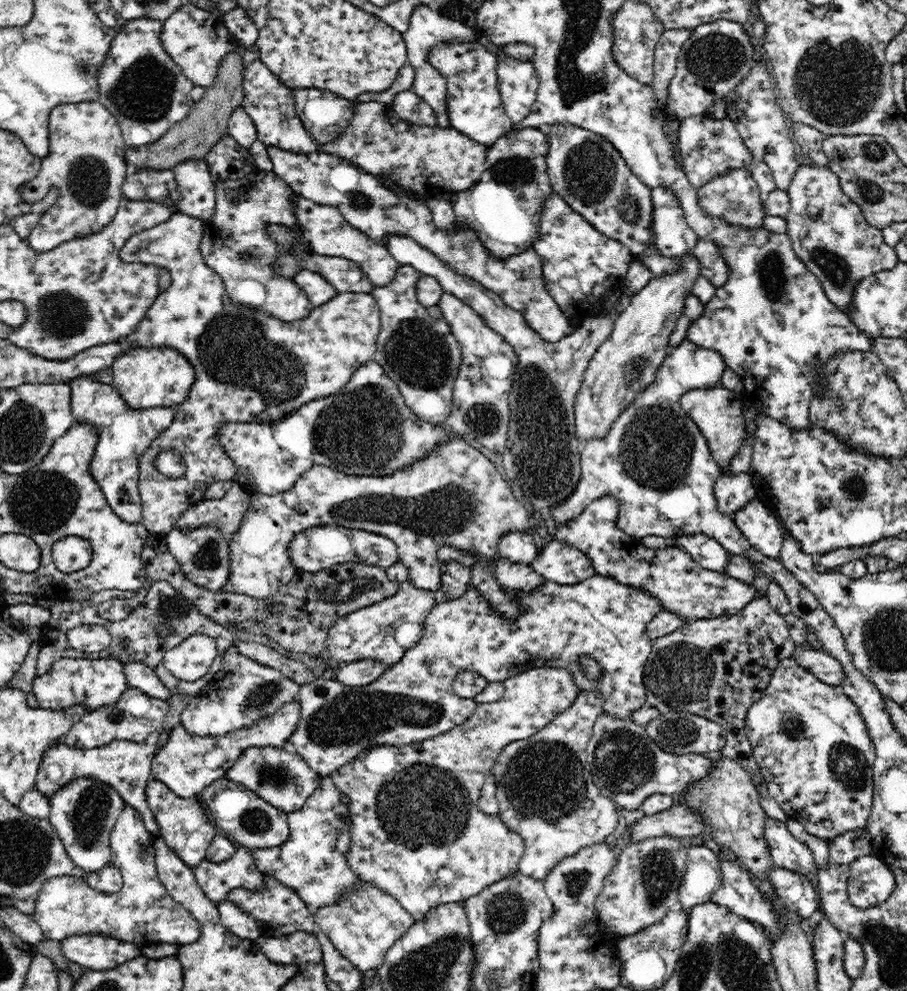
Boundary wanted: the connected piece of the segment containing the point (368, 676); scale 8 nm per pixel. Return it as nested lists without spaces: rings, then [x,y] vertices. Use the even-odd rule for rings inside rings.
[[[376,659],[344,663],[336,670],[336,681],[351,687],[366,686],[374,682],[386,669],[384,663],[378,663]]]

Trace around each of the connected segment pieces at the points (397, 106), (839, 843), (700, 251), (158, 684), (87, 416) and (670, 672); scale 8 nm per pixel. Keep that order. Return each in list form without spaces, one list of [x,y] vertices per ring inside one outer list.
[[[413,90],[400,92],[391,102],[391,108],[402,120],[422,127],[433,127],[436,124],[436,112],[420,99]]]
[[[866,827],[836,836],[828,847],[829,859],[836,864],[850,864],[856,857],[873,855],[872,836]]]
[[[698,238],[691,254],[700,261],[700,272],[712,286],[716,288],[724,286],[728,280],[729,268],[715,242]]]
[[[140,661],[125,663],[124,675],[126,675],[130,687],[137,688],[144,694],[165,701],[172,695],[166,685],[158,678],[154,669]]]
[[[82,376],[72,379],[71,411],[77,422],[100,429],[100,442],[95,447],[90,471],[106,497],[108,506],[124,521],[141,522],[142,501],[139,495],[139,456],[169,428],[176,415],[175,407],[156,406],[149,409],[129,408],[114,385]]]
[[[760,596],[751,600],[738,615],[722,615],[718,619],[694,619],[684,622],[684,619],[670,611],[662,610],[646,624],[646,635],[652,640],[652,652],[645,666],[643,683],[646,687],[646,700],[638,710],[631,714],[631,721],[636,724],[646,724],[649,720],[666,712],[690,712],[718,723],[724,730],[726,744],[721,748],[723,756],[742,765],[750,774],[758,790],[762,809],[769,818],[786,822],[787,815],[776,800],[770,796],[766,782],[761,775],[760,767],[753,755],[751,742],[745,734],[745,718],[748,708],[760,700],[764,689],[772,678],[772,672],[777,664],[792,657],[796,642],[790,637],[786,623],[769,606],[768,597]]]

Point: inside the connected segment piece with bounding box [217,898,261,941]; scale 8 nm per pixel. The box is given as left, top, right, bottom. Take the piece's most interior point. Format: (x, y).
(236, 920)

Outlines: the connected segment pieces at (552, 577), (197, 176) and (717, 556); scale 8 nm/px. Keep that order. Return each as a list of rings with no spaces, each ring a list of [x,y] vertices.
[[[558,538],[542,544],[539,549],[529,565],[545,581],[573,585],[597,575],[588,555]]]
[[[205,160],[185,161],[172,167],[176,177],[177,212],[210,223],[215,214],[215,182],[212,180]]]
[[[704,534],[682,535],[676,538],[676,547],[688,553],[702,568],[725,573],[730,553],[719,541]]]

